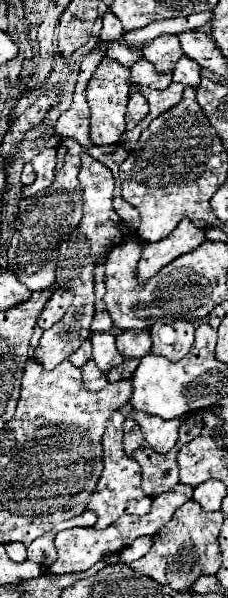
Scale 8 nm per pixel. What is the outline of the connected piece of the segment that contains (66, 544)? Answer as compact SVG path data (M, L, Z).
M183 483L175 485L173 489L169 489L167 493L163 495L157 495L153 499L153 505L151 505L151 511L143 517L139 515L123 515L121 519L117 519L117 523L113 523L111 527L99 531L95 527L75 527L75 529L67 529L67 531L61 531L57 533L55 537L55 547L57 547L57 553L59 553L59 559L49 567L51 573L77 573L77 571L87 571L91 569L97 561L103 559L105 553L117 553L125 547L129 547L137 537L143 537L143 535L149 535L153 537L165 523L169 523L169 519L173 517L173 513L177 511L177 507L181 507L181 503L187 503L189 499L193 497L193 487L187 487Z

